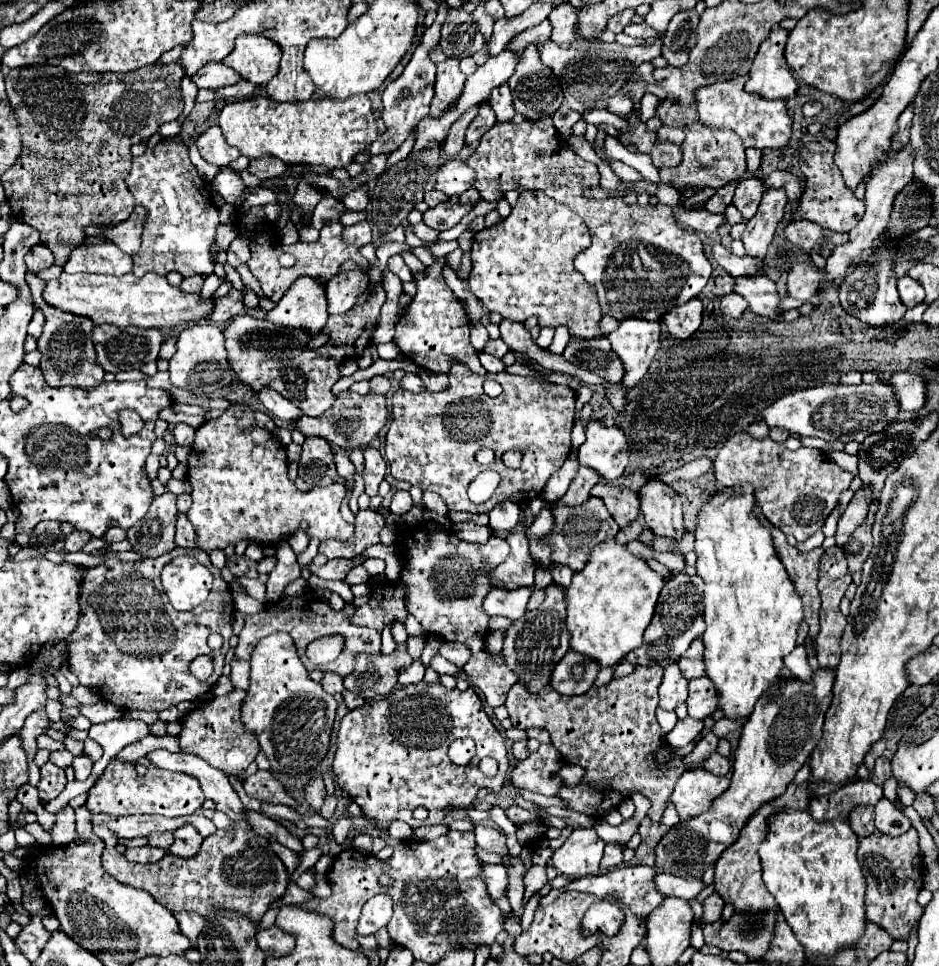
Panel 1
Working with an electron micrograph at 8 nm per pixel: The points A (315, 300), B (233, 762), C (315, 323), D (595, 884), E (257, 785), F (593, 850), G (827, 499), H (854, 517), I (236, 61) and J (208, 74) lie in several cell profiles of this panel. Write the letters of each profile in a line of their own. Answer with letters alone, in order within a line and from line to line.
A C
B
D
E
F
G
H
I
J

